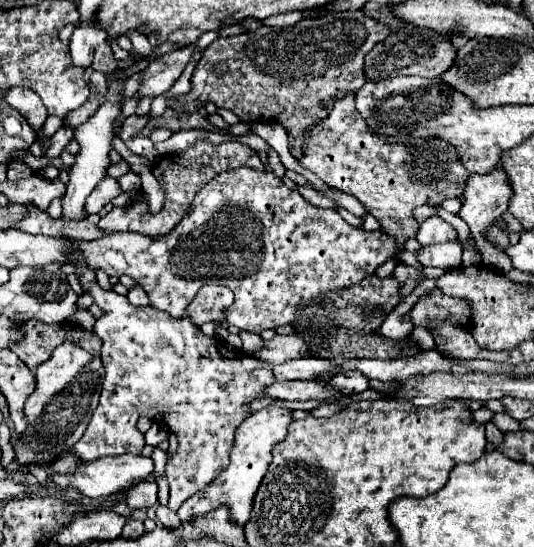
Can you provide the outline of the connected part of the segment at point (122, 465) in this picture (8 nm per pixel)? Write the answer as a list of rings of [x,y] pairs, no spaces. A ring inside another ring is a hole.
[[[123,454],[123,456],[109,456],[109,458],[85,462],[73,476],[53,476],[53,480],[59,488],[67,488],[67,486],[77,488],[87,498],[105,498],[131,488],[131,484],[137,484],[139,480],[145,480],[151,474],[153,474],[153,460],[149,456]]]

